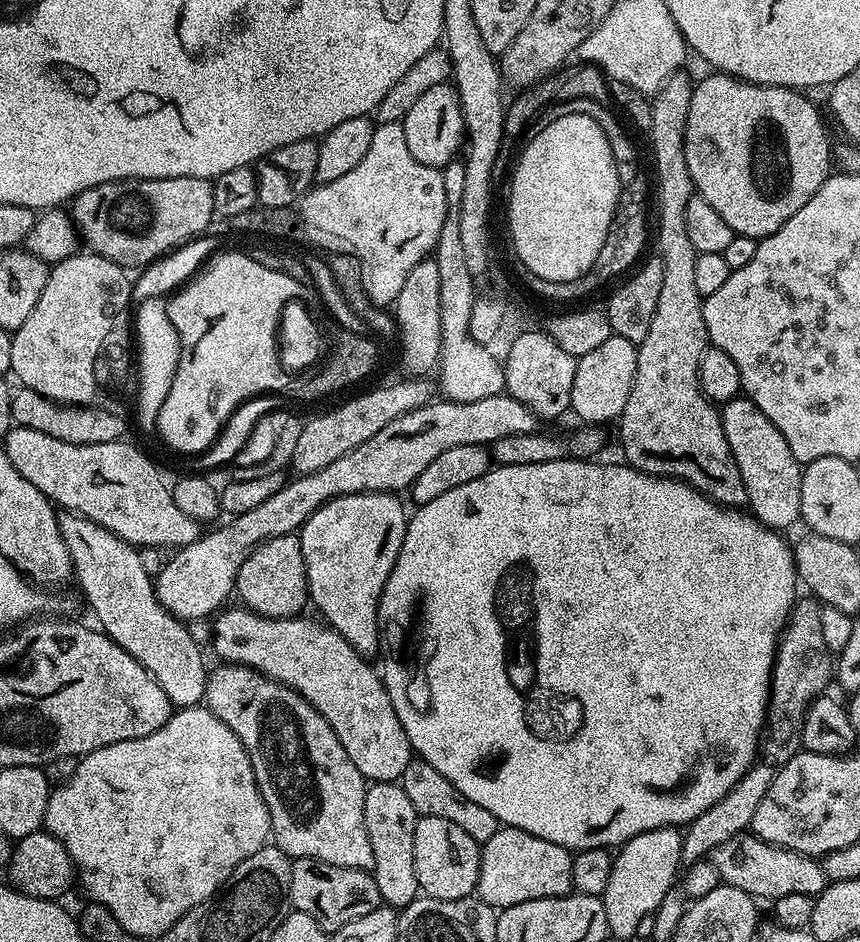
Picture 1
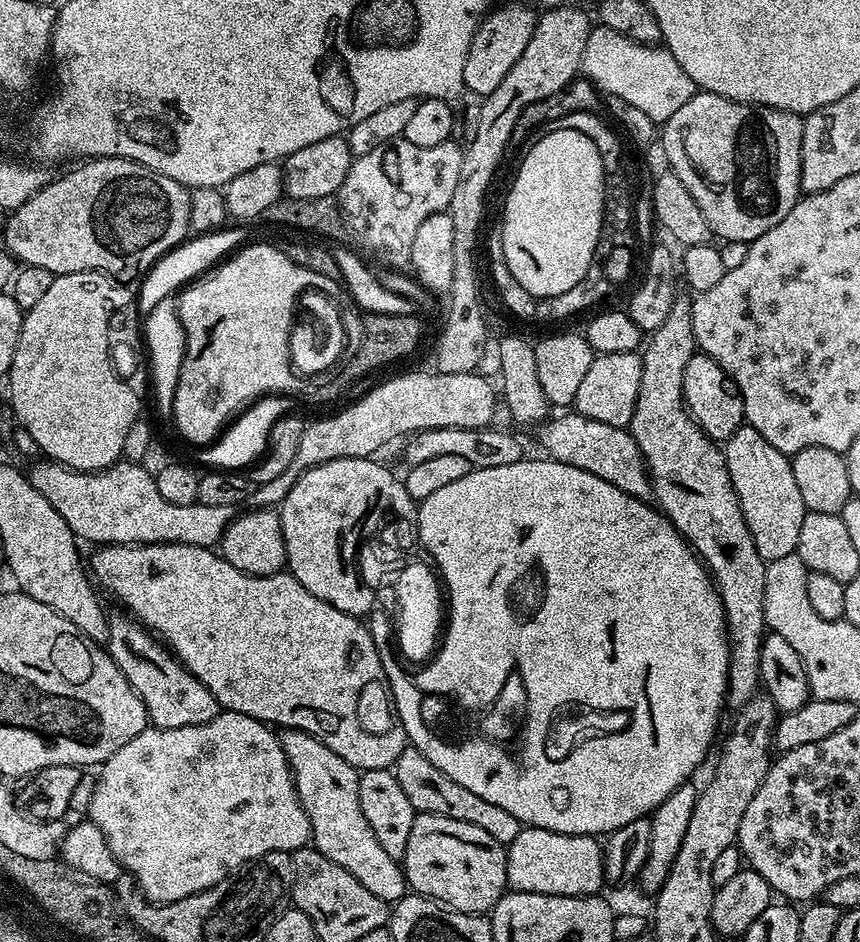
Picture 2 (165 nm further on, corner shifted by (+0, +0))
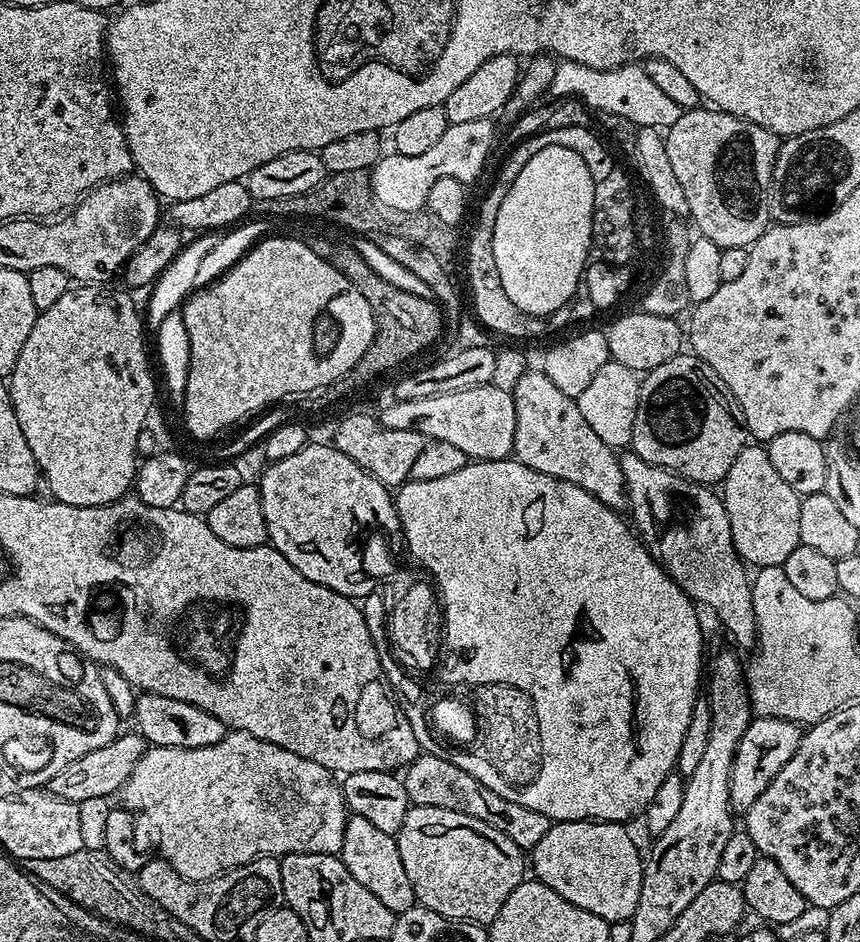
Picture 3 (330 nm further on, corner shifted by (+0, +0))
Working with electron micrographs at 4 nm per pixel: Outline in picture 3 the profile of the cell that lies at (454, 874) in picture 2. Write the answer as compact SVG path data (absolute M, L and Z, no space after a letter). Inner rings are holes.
M412 806L406 818L402 818L402 826L395 837L402 866L410 878L410 886L414 886L417 901L434 910L434 914L442 914L451 920L468 920L481 926L491 924L494 918L498 918L502 902L506 902L512 891L526 879L525 853L514 846L506 834L494 830L494 826L486 826L486 822L478 822L478 818L470 818L470 814L438 810L434 806Z

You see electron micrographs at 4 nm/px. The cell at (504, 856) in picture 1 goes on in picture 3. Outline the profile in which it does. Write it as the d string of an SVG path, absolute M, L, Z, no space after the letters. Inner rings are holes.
M562 820L553 823L552 828L546 830L542 842L530 850L531 875L550 886L554 894L562 894L566 902L582 910L590 910L590 914L598 914L598 918L609 922L631 921L634 910L638 910L638 894L642 894L644 860L631 834L624 828L627 827L623 823L603 820Z

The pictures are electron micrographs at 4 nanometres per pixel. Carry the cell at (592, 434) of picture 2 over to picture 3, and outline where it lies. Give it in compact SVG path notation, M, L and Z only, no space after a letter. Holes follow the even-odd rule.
M631 450L623 451L619 459L623 470L626 508L627 511L632 511L631 523L651 552L652 559L659 560L670 579L678 582L681 590L697 605L705 604L706 607L716 611L721 626L736 639L737 649L755 649L758 626L754 618L752 581L749 569L736 552L734 538L730 534L730 518L726 518L723 499L717 493L715 496L712 493L715 491L709 485L693 484L690 480L684 480L668 468L646 462Z

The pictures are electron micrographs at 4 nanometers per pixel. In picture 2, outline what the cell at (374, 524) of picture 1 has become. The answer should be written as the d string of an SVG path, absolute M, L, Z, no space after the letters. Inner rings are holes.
M359 456L322 462L302 473L278 506L288 555L287 571L314 598L330 602L334 610L361 618L371 613L376 602L374 588L361 588L352 575L352 524L360 520L364 508L384 508L384 512L392 508L392 512L400 512L404 520L402 531L412 536L412 515L418 511L417 501L410 498L403 479L383 468L376 458Z

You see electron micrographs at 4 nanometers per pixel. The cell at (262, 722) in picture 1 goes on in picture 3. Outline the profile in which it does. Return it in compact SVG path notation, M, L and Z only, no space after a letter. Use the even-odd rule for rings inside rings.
M349 815L338 855L346 870L350 870L350 874L354 874L354 878L358 878L358 882L362 882L386 910L399 914L417 903L414 886L410 886L410 878L398 854L396 837L378 830L378 826L366 822L366 818Z

